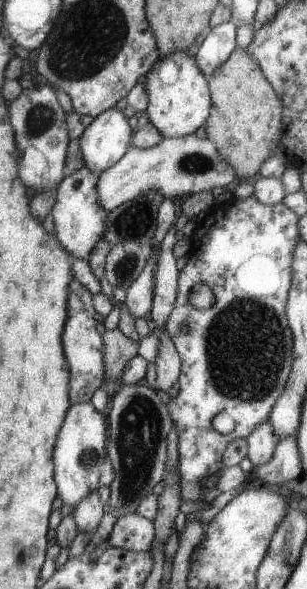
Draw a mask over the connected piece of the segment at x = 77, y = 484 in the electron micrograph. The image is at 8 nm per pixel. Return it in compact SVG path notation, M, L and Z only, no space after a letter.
M89 401L70 404L53 445L53 479L57 496L72 509L98 488L101 465L106 459L106 441L104 413L97 411Z

